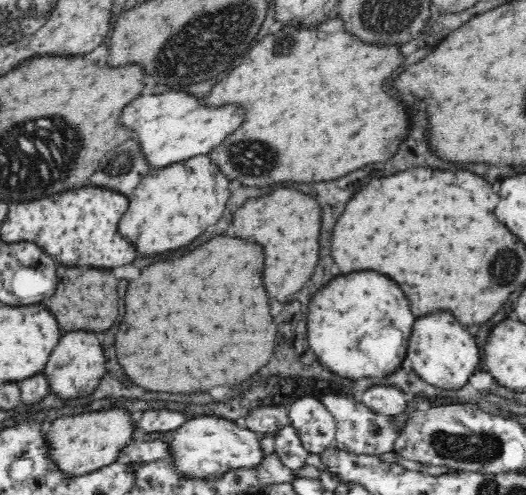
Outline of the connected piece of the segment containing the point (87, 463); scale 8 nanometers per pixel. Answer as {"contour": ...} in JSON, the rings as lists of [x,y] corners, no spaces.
{"contour":[[[101,408],[89,412],[63,416],[51,424],[46,440],[50,442],[50,457],[64,472],[83,476],[87,472],[117,462],[119,453],[133,442],[137,434],[137,422],[133,421],[129,410],[123,408]]]}

